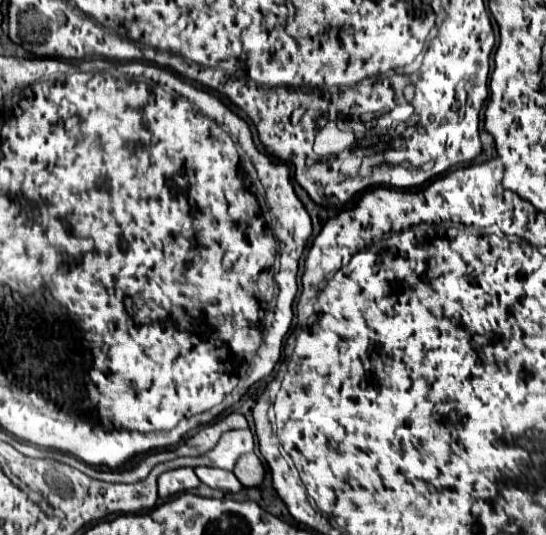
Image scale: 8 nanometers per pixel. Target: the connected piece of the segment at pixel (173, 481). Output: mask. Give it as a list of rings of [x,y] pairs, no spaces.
[[[176,468],[168,470],[158,478],[158,494],[160,498],[176,496],[180,492],[188,492],[200,486],[200,480],[194,474],[194,468]]]

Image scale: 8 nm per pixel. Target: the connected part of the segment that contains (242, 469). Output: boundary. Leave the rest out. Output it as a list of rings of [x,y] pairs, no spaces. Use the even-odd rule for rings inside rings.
[[[252,452],[252,454],[244,454],[238,458],[236,468],[234,468],[236,478],[242,482],[242,486],[260,486],[264,476],[266,476],[266,468],[262,464],[262,460]]]

